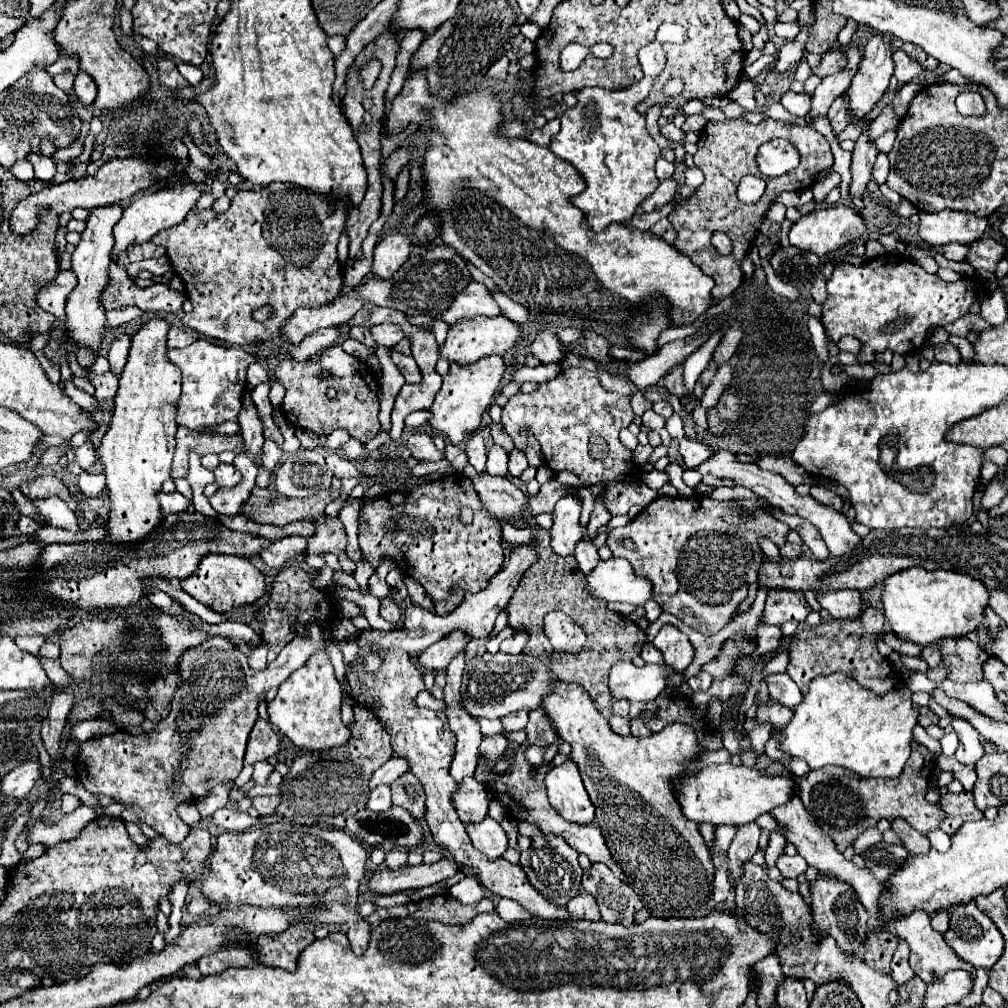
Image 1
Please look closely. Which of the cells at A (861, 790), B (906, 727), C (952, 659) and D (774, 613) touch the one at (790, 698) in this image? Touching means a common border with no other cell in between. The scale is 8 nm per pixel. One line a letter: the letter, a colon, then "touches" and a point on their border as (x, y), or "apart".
A: apart
B: touches (800, 702)
C: apart
D: apart

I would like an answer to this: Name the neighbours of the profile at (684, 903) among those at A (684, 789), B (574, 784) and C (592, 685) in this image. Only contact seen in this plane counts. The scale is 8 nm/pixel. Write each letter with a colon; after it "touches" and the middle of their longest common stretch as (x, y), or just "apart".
A: touches (679, 801)
B: touches (584, 786)
C: touches (583, 688)

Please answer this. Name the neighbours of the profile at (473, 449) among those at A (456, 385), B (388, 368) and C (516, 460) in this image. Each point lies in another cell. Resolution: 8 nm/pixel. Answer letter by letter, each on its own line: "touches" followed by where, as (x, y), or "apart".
A: touches (468, 435)
B: apart
C: apart

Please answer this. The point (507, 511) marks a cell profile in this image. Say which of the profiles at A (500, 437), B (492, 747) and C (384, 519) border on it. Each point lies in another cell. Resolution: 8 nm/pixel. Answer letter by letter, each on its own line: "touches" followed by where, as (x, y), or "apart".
A: apart
B: apart
C: touches (480, 498)

